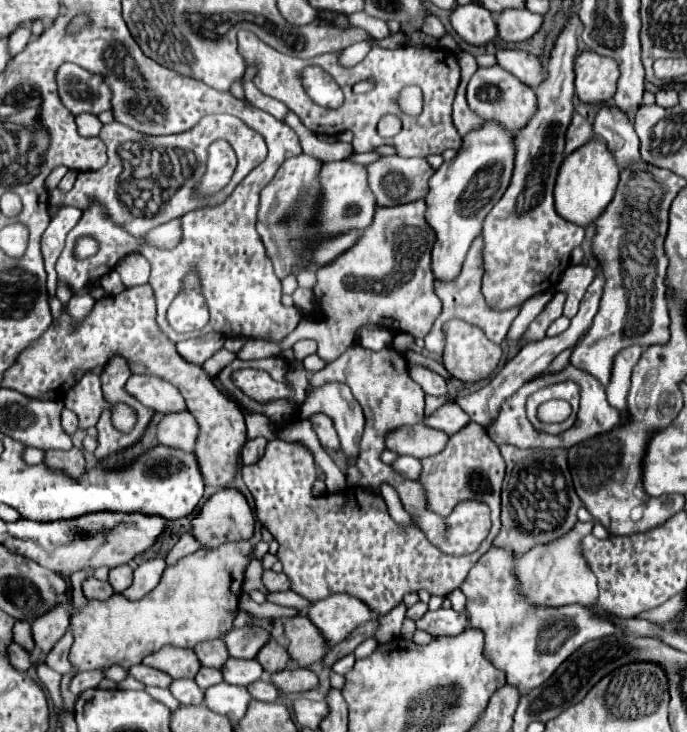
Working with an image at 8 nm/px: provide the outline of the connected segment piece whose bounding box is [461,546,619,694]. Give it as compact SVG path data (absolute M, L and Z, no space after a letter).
M491 546L469 572L461 590L467 596L469 626L485 634L485 656L507 674L509 684L517 686L521 694L527 694L531 688L541 686L581 644L617 634L619 628L609 620L601 620L601 616L593 616L581 604L563 608L537 608L529 604L519 592L515 566L517 556L511 550Z

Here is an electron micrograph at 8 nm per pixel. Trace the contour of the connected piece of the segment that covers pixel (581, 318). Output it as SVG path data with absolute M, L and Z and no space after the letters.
M597 272L593 284L587 288L587 294L585 294L583 300L581 300L579 312L575 314L575 318L571 320L571 326L569 326L563 334L553 336L553 338L547 336L547 338L543 338L543 340L539 340L539 342L529 342L529 344L525 344L525 346L521 348L521 352L519 352L515 358L511 358L511 360L503 366L503 370L501 370L487 386L483 386L481 390L477 390L477 392L473 392L473 394L461 396L461 398L457 400L459 406L465 408L465 412L471 416L473 422L481 424L483 428L489 428L489 424L497 418L497 412L499 412L501 404L503 404L509 396L513 396L525 382L529 382L531 378L535 378L537 374L541 374L543 370L547 370L549 364L553 362L553 358L555 358L559 352L563 352L565 348L577 344L577 340L583 336L583 332L589 330L589 326L591 326L591 322L593 322L593 316L595 316L597 310L599 310L603 286L605 286L605 278L601 276L601 272Z

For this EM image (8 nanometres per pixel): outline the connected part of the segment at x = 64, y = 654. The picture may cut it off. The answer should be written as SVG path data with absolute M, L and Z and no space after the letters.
M67 632L67 634L61 638L61 642L57 642L55 648L47 654L47 664L49 664L55 672L59 672L61 676L63 676L63 674L69 674L69 672L73 670L73 666L69 664L69 648L71 648L71 644L73 644L73 636L71 636L71 632Z

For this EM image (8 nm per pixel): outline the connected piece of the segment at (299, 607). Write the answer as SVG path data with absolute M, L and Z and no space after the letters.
M287 590L287 592L271 592L267 596L267 600L273 602L273 604L279 604L279 606L295 608L299 614L305 614L307 608L311 606L309 600L305 600L303 596L297 596L297 592L293 592L293 590Z

